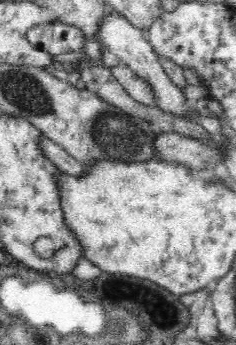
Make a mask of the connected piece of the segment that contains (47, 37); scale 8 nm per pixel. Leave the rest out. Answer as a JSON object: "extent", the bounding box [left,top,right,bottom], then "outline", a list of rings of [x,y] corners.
{"extent":[28,24,84,54],"outline":[[[44,24],[34,26],[28,32],[29,42],[35,49],[42,52],[57,54],[68,54],[71,49],[74,52],[84,52],[80,31],[72,26],[63,24]]]}

